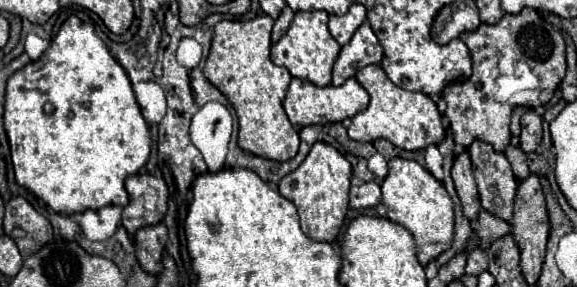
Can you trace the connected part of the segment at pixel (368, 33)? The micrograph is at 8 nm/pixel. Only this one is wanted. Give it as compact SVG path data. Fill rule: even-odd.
M365 22L351 38L349 44L341 48L341 54L333 66L333 86L341 86L345 80L353 78L359 68L369 64L379 64L383 58L383 48L373 34L371 26Z

